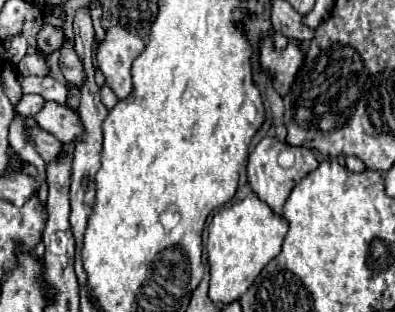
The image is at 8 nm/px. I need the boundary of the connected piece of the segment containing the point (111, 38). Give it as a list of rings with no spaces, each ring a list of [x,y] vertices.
[[[122,26],[108,28],[104,40],[96,42],[98,68],[118,98],[126,98],[132,92],[130,66],[142,50],[144,40]]]

